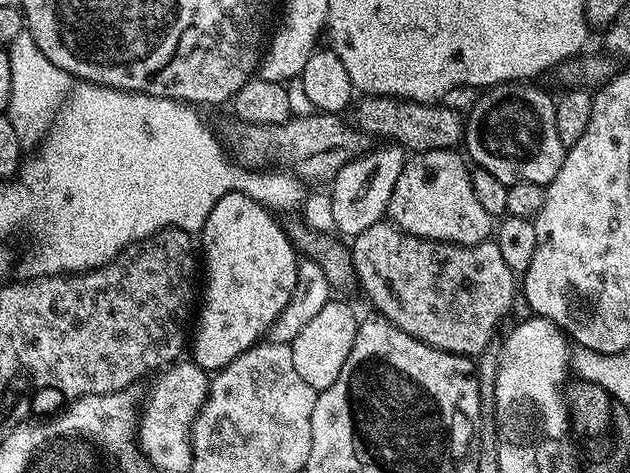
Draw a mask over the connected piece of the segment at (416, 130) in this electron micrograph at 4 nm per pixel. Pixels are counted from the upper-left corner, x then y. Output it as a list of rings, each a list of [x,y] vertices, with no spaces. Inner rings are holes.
[[[363,95],[361,99],[353,105],[352,120],[358,131],[367,137],[383,136],[381,138],[383,141],[401,145],[411,153],[445,148],[454,150],[463,143],[466,135],[463,113],[458,113],[454,108],[445,108],[445,103],[421,104],[415,100],[403,100],[396,96]]]

